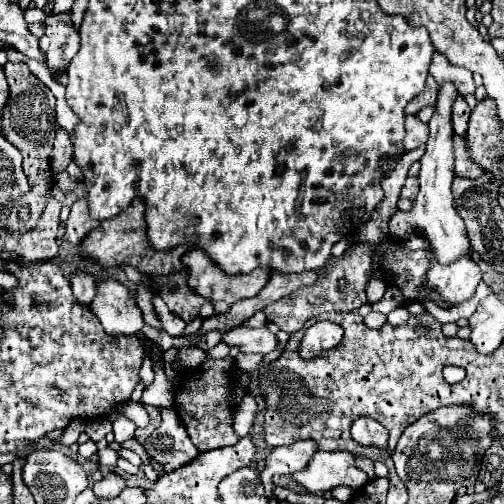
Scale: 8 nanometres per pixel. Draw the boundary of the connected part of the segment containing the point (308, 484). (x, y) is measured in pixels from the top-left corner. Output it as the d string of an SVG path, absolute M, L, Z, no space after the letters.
M316 452L316 456L312 456L308 466L300 472L294 472L292 478L308 492L330 492L336 486L350 486L354 490L364 486L364 482L368 482L366 472L354 466L354 454L348 452Z

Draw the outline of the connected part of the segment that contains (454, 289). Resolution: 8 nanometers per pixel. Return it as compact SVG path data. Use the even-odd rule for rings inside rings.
M428 248L432 254L432 268L428 272L428 286L436 288L444 300L458 304L474 296L474 290L478 282L482 280L482 272L474 260L458 260L448 266L440 266L434 260L432 248Z

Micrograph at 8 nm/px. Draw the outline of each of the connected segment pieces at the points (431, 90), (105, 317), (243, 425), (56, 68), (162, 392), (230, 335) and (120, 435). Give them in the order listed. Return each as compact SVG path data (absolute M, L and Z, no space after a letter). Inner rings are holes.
M428 76L424 92L420 92L420 96L416 96L412 102L408 102L406 114L416 114L420 108L424 108L428 104L434 104L436 96L438 96L438 84L436 84L436 80L432 76Z
M116 280L100 282L96 288L96 298L92 302L94 316L104 326L106 334L118 336L134 336L142 332L144 318L134 298L130 298L128 288Z
M244 394L242 402L240 402L240 404L236 406L236 410L234 410L234 420L232 420L234 432L236 432L240 438L244 438L244 436L250 432L256 412L258 412L258 404L256 404L256 400L254 400L252 396Z
M70 12L48 16L44 20L44 26L46 26L44 32L52 38L50 50L46 52L46 66L52 78L56 78L60 72L66 72L74 54L78 52L80 36L70 20Z
M165 361L157 362L157 377L142 393L141 401L146 405L166 408L172 408L174 405L173 391L164 372L164 364Z
M238 326L222 336L222 342L228 346L236 346L244 354L268 354L276 348L276 336L268 328L246 328Z
M115 420L112 422L112 426L115 441L118 443L124 442L135 436L135 431L137 429L137 426L130 420Z

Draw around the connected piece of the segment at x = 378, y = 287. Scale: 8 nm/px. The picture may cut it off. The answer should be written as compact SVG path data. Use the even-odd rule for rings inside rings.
M372 276L370 284L368 284L368 300L374 304L374 302L382 300L384 292L386 292L386 286L384 286L384 282L380 280L380 276Z

